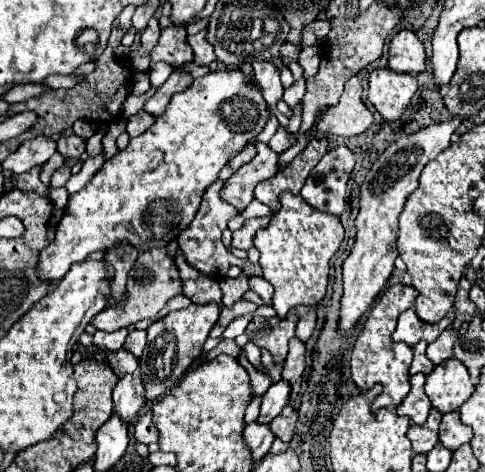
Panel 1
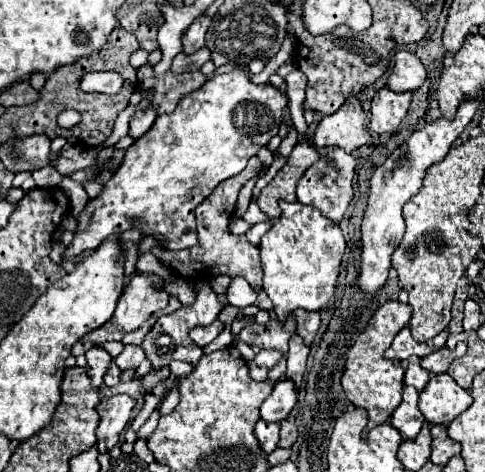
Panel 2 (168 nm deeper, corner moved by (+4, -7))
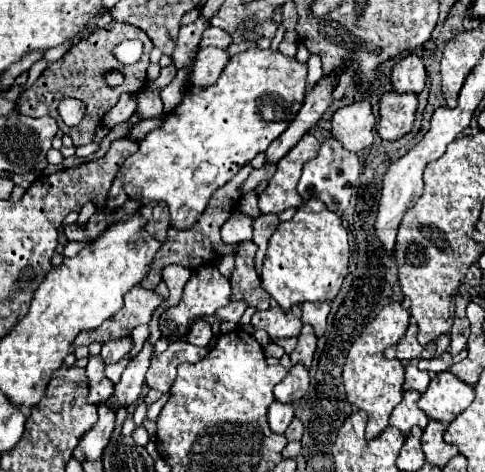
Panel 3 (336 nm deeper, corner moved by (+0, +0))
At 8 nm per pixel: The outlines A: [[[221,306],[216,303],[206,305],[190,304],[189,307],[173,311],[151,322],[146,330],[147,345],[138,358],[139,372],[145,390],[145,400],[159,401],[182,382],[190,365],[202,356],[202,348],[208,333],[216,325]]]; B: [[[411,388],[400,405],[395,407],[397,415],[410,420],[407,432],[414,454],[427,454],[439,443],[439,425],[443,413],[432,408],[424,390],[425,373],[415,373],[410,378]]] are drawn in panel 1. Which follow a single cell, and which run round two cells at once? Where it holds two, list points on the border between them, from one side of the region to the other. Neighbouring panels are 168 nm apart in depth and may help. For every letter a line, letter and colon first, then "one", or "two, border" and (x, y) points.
A: one
B: two, border (432, 408), (422, 424), (410, 424)

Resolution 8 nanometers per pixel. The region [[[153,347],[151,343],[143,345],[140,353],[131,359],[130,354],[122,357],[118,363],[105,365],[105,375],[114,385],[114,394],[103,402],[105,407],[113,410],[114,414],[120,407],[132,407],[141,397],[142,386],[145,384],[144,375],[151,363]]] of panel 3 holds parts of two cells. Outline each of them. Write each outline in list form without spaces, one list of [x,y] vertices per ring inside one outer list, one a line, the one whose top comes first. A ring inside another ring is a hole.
[[[151,343],[143,345],[140,353],[131,359],[131,363],[122,372],[120,381],[114,385],[114,394],[109,400],[103,402],[105,407],[113,410],[114,414],[120,407],[132,407],[141,397],[142,386],[145,384],[144,375],[151,363],[153,347]]]
[[[126,354],[125,357],[122,357],[121,361],[118,361],[118,363],[105,365],[106,377],[109,377],[112,383],[117,384],[120,381],[122,372],[124,371],[124,369],[126,369],[126,366],[128,366],[130,363],[131,363],[130,354]]]

